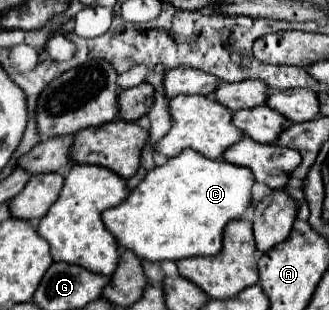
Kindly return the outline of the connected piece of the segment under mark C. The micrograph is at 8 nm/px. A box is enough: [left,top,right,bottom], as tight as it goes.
[103,149,255,261]

